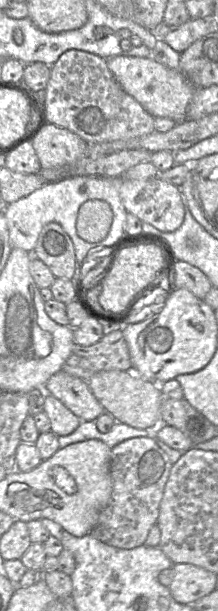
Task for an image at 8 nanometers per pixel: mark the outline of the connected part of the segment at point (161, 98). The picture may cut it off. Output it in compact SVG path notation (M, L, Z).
M128 56L106 58L108 69L122 89L132 96L152 117L164 117L176 123L186 120L186 109L195 88L180 70L172 70L153 59Z

